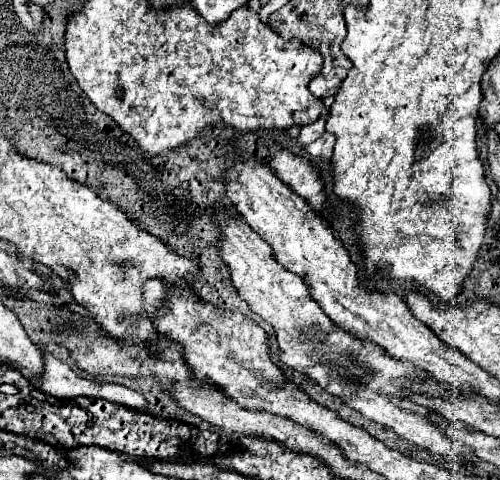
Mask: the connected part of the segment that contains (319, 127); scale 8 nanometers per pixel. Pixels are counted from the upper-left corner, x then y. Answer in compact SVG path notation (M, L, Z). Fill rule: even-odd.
M321 116L321 118L317 118L317 122L303 126L297 140L299 140L301 146L307 146L307 144L311 144L313 140L317 140L323 132L325 132L325 118Z

